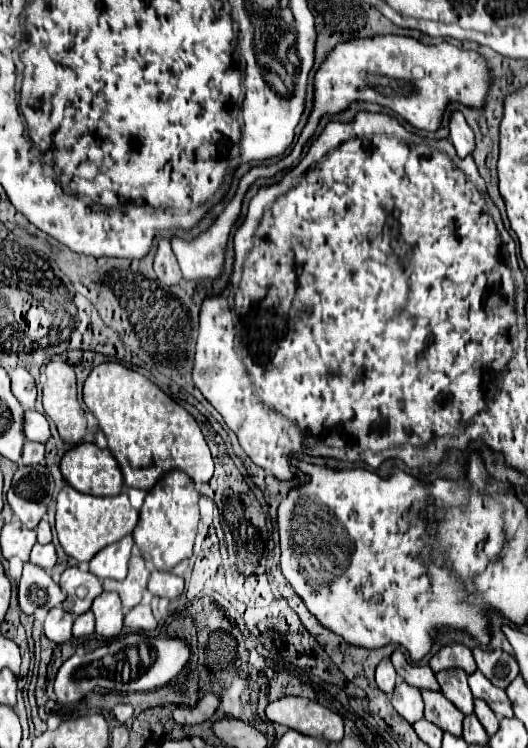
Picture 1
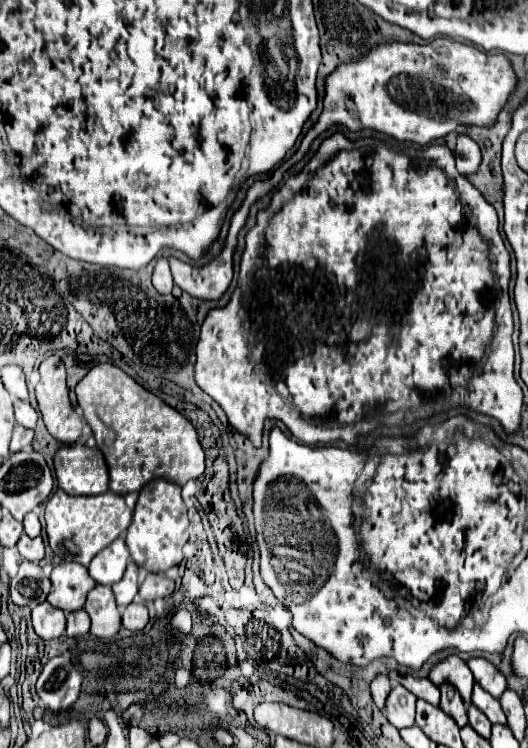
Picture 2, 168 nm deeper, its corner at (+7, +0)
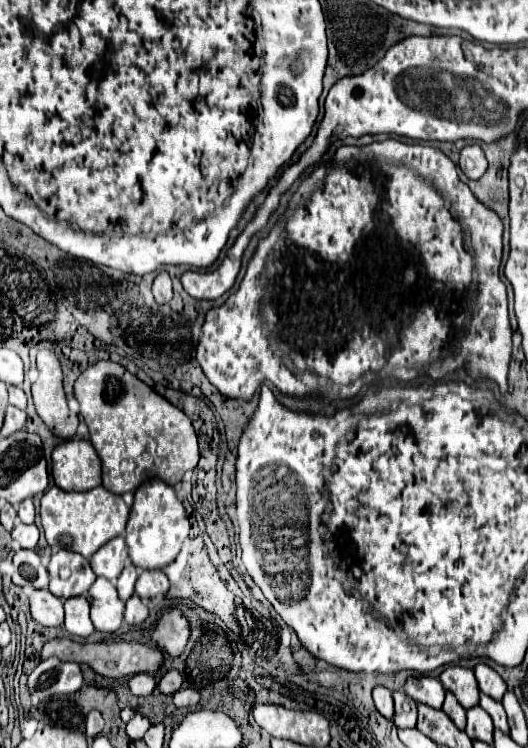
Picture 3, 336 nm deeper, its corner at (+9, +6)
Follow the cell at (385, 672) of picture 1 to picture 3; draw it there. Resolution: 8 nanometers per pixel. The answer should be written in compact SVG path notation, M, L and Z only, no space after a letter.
M376 686L374 692L372 692L372 696L374 696L374 704L376 704L378 712L380 712L382 716L386 716L386 718L392 718L392 714L394 714L392 692L390 692L386 686Z

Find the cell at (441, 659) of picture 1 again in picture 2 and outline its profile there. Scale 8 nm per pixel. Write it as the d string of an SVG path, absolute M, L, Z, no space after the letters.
M448 656L444 662L436 664L432 668L432 672L430 672L428 678L436 686L440 686L440 684L452 684L452 686L456 686L456 690L460 692L464 704L466 706L472 704L470 696L472 696L474 676L472 676L470 668L466 666L466 662L462 662L458 656Z

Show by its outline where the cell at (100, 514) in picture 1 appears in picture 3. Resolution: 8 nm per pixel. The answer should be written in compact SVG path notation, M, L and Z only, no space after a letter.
M52 486L42 496L42 528L50 548L56 550L72 550L90 558L102 544L120 536L126 528L130 508L122 500L122 496L112 494L104 486L96 486L86 492L64 492L58 486Z

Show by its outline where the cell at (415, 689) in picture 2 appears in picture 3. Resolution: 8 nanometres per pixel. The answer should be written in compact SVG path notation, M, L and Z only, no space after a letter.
M412 676L406 680L404 684L404 692L416 700L418 704L428 704L432 708L442 708L444 702L444 686L440 684L438 678L430 678L430 676Z

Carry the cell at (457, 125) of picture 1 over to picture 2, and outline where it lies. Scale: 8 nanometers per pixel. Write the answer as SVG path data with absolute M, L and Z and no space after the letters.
M464 134L458 136L454 156L456 156L456 168L462 176L470 176L480 168L480 162L482 162L480 148L472 138L468 138Z

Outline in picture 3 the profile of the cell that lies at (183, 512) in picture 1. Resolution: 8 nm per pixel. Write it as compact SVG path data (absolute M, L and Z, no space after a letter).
M146 480L146 484L138 486L130 518L126 524L126 544L136 568L160 570L166 564L174 562L182 548L182 542L188 536L188 530L190 530L188 514L182 502L176 498L172 486L168 486L162 480Z

